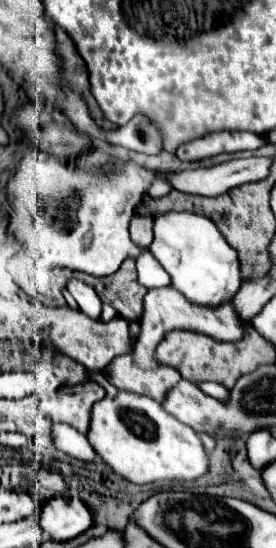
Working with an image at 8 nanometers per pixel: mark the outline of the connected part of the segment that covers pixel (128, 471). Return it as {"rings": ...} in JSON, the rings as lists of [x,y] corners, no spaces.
{"rings":[[[100,371],[92,372],[91,379],[105,387],[107,395],[93,405],[91,411],[91,435],[89,441],[95,445],[99,457],[121,477],[131,483],[143,485],[165,479],[191,481],[209,471],[209,455],[195,429],[187,427],[157,401],[139,397],[127,391],[115,389]]]}

